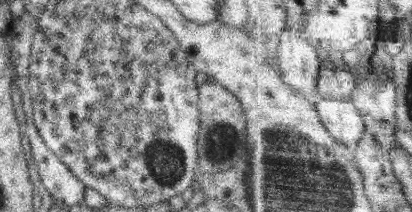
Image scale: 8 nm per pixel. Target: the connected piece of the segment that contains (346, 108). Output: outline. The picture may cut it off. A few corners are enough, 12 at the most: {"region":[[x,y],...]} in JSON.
{"region":[[351,100],[318,102],[339,142],[358,147],[366,120]]}

